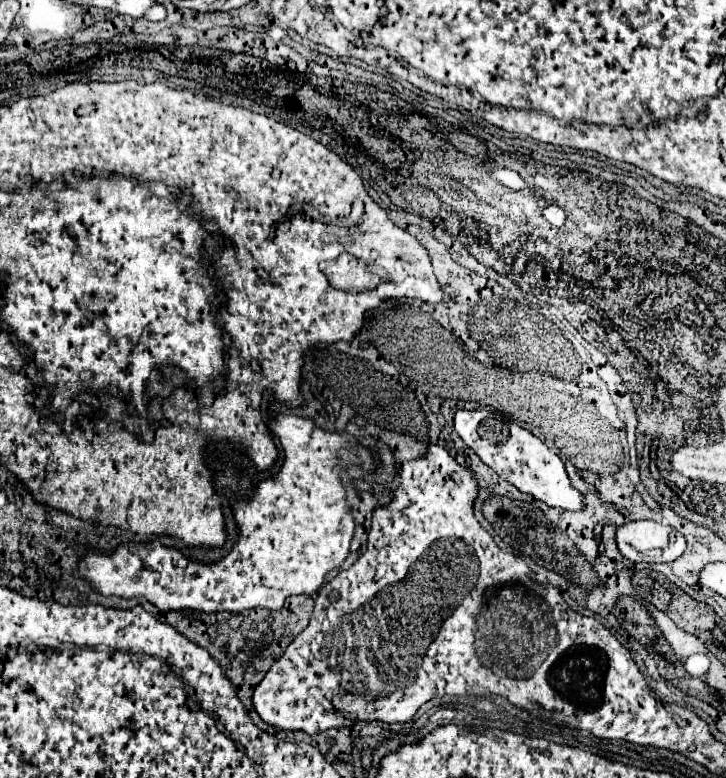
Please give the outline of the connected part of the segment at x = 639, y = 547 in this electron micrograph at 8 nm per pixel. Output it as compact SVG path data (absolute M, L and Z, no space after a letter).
M635 520L617 528L617 548L631 562L673 562L685 552L685 538L655 520Z

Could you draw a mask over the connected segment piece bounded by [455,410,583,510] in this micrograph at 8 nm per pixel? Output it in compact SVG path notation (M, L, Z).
M459 410L455 414L455 430L461 440L503 480L521 492L543 500L547 506L565 510L581 510L581 494L571 486L563 460L551 452L535 434L521 428L505 414L495 410Z

